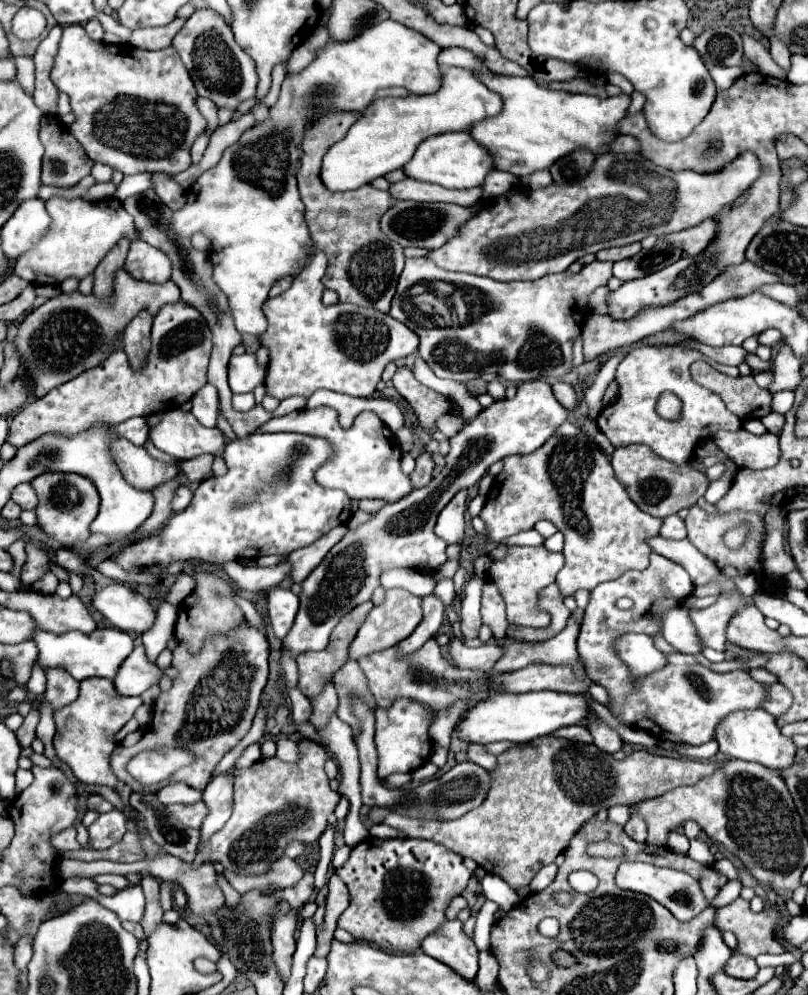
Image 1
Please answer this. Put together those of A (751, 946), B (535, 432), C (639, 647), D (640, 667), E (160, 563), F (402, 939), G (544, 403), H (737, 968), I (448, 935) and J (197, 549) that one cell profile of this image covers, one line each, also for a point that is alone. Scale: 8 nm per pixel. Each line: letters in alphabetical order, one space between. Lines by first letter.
A
B G
C D
E J
F
H
I

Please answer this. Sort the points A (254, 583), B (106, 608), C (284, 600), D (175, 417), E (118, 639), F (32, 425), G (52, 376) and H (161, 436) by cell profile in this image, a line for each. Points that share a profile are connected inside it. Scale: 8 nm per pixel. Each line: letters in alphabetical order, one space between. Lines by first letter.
A
B
C
D H
E
F
G

